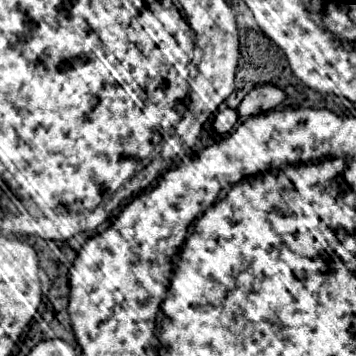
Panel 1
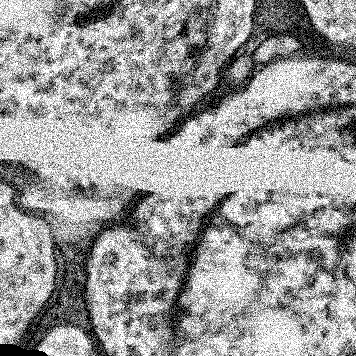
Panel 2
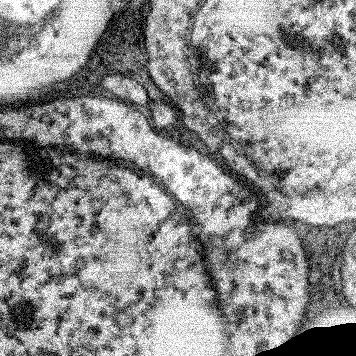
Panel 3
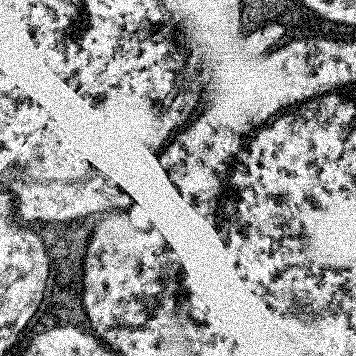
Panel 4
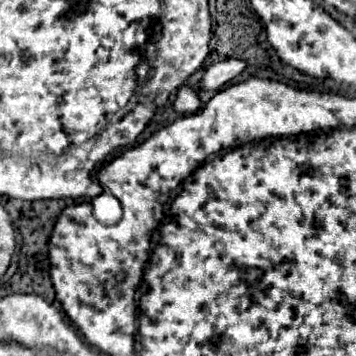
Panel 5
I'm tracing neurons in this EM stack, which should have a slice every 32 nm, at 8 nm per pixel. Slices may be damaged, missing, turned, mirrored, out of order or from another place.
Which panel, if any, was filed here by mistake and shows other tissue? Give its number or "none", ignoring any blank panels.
none

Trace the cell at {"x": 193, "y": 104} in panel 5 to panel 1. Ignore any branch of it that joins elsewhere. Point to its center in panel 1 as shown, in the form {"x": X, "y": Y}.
{"x": 226, "y": 120}

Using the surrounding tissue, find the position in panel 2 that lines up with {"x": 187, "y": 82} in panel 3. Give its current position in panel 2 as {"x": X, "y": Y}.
{"x": 212, "y": 40}

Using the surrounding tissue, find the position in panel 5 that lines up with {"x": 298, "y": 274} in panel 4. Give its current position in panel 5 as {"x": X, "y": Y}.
{"x": 224, "y": 306}

